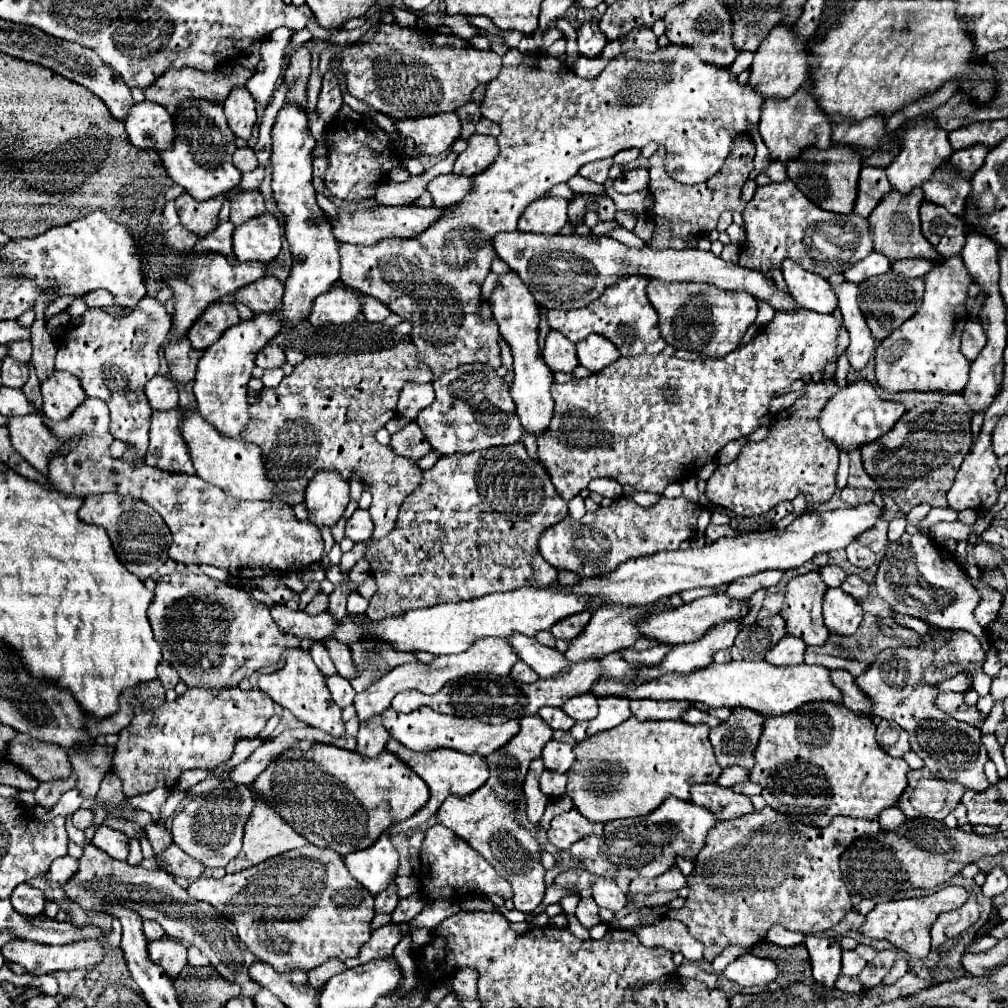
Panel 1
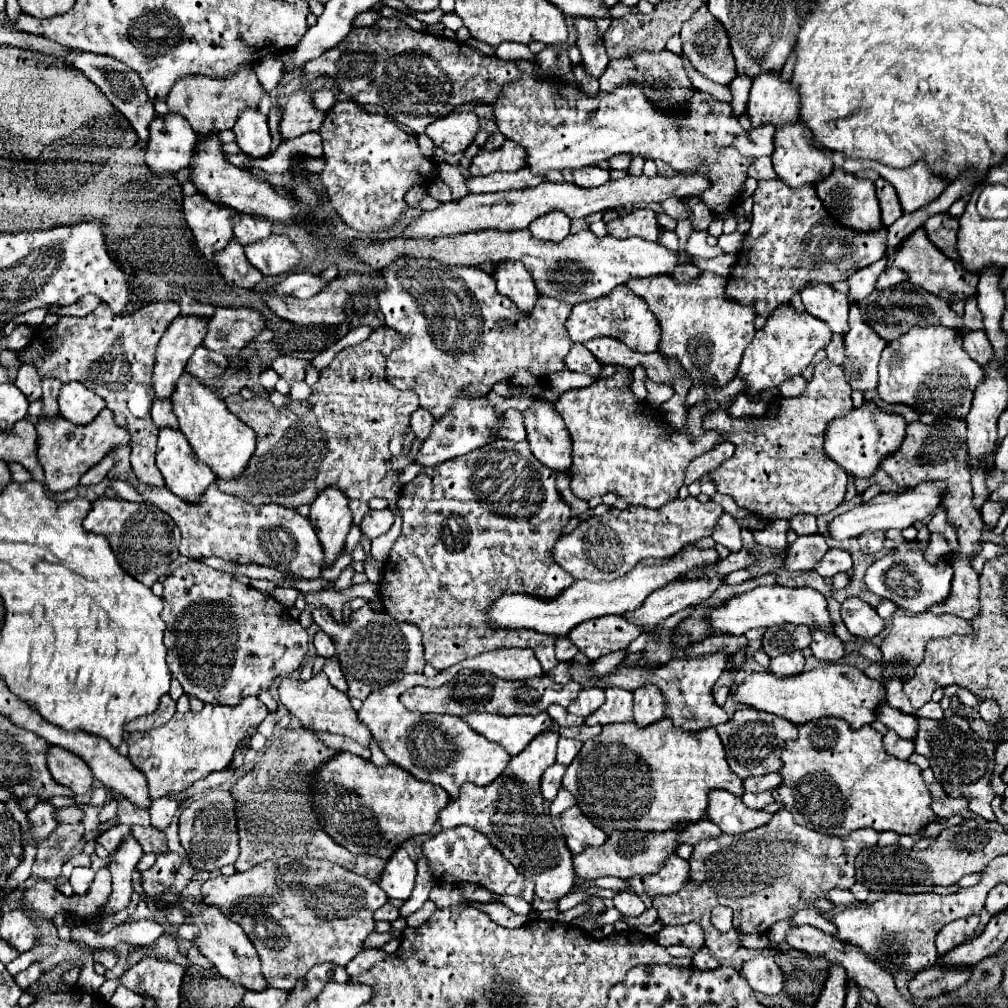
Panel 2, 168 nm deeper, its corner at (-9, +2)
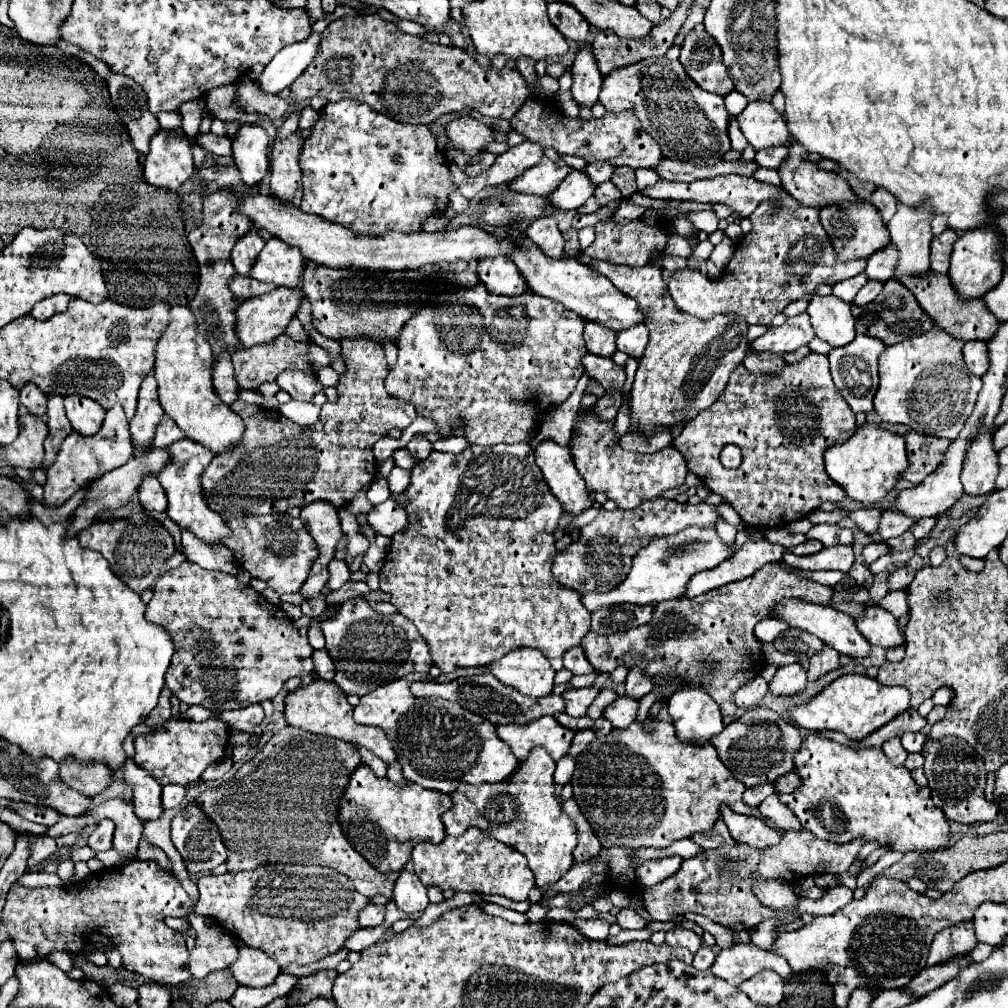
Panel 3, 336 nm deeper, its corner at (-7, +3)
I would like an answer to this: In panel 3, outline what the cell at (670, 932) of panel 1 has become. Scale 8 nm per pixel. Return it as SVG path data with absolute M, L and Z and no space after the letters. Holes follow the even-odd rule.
M674 928L670 932L666 932L666 944L670 946L684 946L688 948L692 954L700 948L700 938L694 930L686 930L686 928Z

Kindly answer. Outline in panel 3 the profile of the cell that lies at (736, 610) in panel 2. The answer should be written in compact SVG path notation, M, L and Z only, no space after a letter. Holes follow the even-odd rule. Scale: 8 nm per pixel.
M784 600L776 610L776 618L786 620L794 628L802 628L806 632L816 634L824 644L834 648L838 654L844 654L844 656L850 656L850 658L870 656L870 642L864 636L860 636L854 618L850 618L844 612L834 610L832 606L818 606L818 604L810 604L810 602L804 602L804 600Z

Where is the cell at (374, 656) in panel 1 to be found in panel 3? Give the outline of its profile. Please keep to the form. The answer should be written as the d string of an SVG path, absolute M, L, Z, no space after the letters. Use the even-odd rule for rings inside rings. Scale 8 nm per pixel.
M352 598L348 602L344 602L340 606L340 612L326 622L320 622L320 628L324 632L326 638L326 650L330 654L330 658L338 664L336 668L336 676L334 676L334 684L348 696L348 694L356 694L356 696L364 696L368 692L372 692L374 688L388 684L392 680L398 680L410 672L428 672L432 666L430 660L430 650L426 648L426 640L422 640L422 636L416 632L416 626L406 620L402 614L380 614L376 610L372 610L368 606L368 602L364 598ZM344 664L350 664L348 668L342 668Z

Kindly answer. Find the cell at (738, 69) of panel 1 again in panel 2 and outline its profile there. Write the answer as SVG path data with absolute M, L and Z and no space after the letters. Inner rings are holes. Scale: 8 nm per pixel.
M736 75L734 81L730 83L730 91L732 91L732 107L738 115L742 115L746 111L746 101L748 101L748 91L750 91L750 83L752 77L748 75Z

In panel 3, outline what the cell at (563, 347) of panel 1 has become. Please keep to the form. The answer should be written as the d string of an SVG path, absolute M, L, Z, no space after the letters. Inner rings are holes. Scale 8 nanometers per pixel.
M586 354L582 358L586 372L602 384L602 388L608 390L622 390L624 380L626 380L626 372L622 366L614 364L612 358L602 358L602 356L594 356L594 354Z

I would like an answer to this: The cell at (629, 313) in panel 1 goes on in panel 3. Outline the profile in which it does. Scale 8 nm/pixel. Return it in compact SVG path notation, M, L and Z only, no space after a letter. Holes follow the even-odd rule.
M638 324L634 328L628 328L624 332L618 332L618 350L640 360L644 354L644 348L648 344L648 328L644 324Z

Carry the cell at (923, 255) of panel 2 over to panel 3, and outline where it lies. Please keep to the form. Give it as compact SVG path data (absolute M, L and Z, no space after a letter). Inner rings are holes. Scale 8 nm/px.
M930 272L928 276L922 278L912 278L912 276L904 276L900 278L902 284L916 296L920 308L926 312L926 316L930 316L930 320L942 328L944 332L948 332L950 336L958 338L958 340L982 340L988 342L990 336L994 336L994 332L998 330L998 320L994 318L994 314L986 308L986 304L982 300L958 300L958 294L954 292L950 278L944 274L936 274Z

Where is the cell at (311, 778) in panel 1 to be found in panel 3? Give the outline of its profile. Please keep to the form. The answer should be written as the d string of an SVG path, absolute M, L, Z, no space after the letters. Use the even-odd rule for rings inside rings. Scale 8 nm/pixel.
M360 764L350 776L350 784L340 800L340 824L354 850L358 850L376 870L402 870L410 860L410 852L418 842L438 844L444 840L442 814L450 810L452 798L442 792L418 788L418 784L396 786L388 778L378 778Z

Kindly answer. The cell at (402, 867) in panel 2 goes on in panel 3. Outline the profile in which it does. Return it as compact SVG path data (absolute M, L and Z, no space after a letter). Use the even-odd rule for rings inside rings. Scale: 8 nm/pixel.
M406 870L400 872L400 878L394 884L394 896L392 896L392 900L406 914L422 912L430 904L428 896L426 896L426 888L418 880L418 876L410 874Z

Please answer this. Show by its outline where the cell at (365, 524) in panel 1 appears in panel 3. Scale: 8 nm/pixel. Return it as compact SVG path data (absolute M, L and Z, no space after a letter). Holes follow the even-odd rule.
M388 498L386 502L374 506L368 512L368 524L376 530L376 534L394 536L396 532L404 532L408 524L408 516L402 504Z

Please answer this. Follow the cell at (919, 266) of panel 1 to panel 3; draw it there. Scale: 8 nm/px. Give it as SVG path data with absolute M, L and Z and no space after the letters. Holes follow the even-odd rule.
M870 280L866 286L862 286L860 290L858 290L858 294L854 296L854 300L852 300L852 304L856 304L856 306L866 306L868 302L872 302L880 292L882 292L882 282L876 282L876 280Z

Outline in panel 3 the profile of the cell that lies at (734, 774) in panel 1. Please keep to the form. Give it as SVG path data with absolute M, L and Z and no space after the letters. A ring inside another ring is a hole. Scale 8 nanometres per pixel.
M790 772L790 774L782 776L782 778L778 778L776 784L778 784L778 790L780 790L780 792L796 792L796 790L802 786L802 780L800 780L798 774Z

